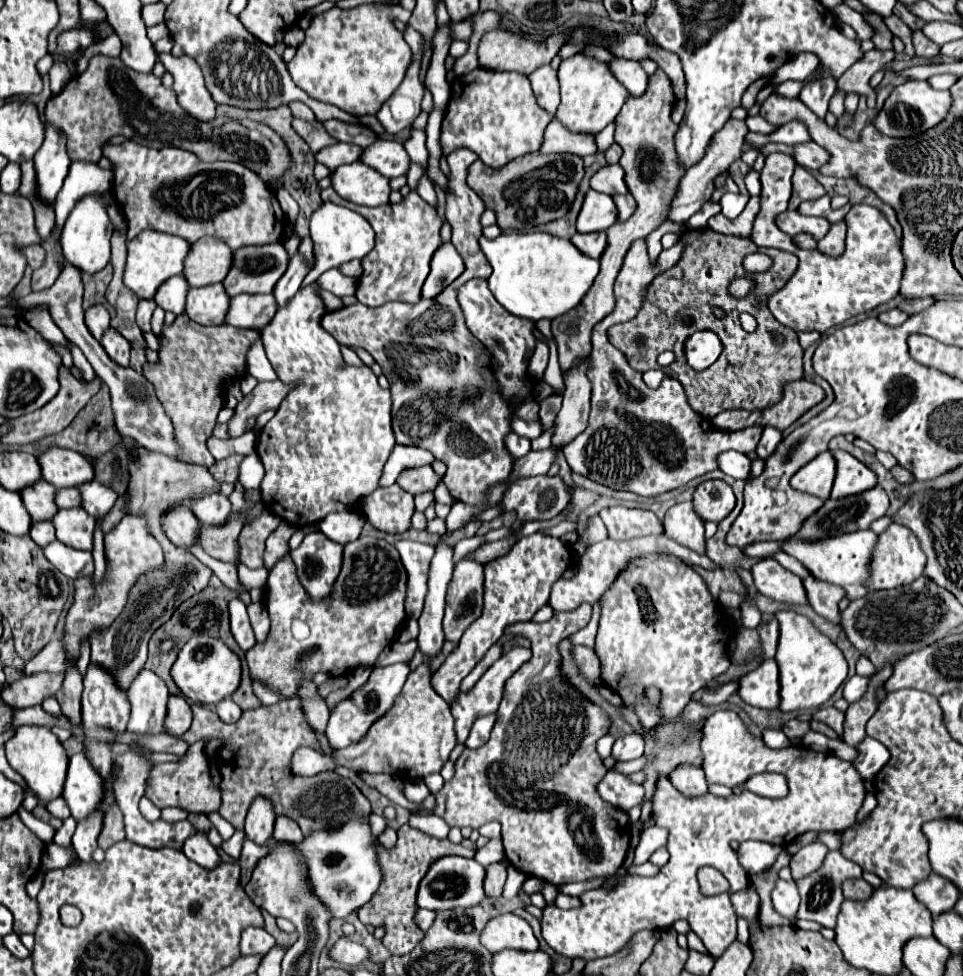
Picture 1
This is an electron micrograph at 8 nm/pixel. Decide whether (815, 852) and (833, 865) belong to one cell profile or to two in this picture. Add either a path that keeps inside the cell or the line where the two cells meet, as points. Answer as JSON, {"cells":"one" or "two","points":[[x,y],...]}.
{"cells":"two","points":[[796,882],[803,879],[803,877],[811,875],[811,873],[817,872],[822,867],[825,855],[829,852]]}

